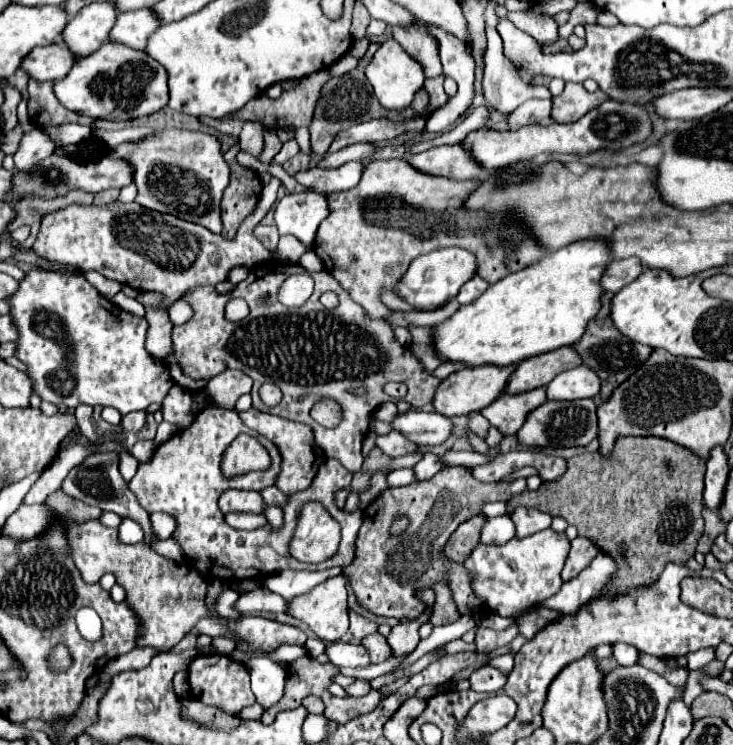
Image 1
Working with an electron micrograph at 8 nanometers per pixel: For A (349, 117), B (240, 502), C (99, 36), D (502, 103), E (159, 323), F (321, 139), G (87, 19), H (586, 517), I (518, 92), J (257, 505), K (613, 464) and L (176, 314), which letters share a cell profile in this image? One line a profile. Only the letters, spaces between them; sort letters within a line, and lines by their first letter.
A F
B J
C G
D I
E
H K
L

